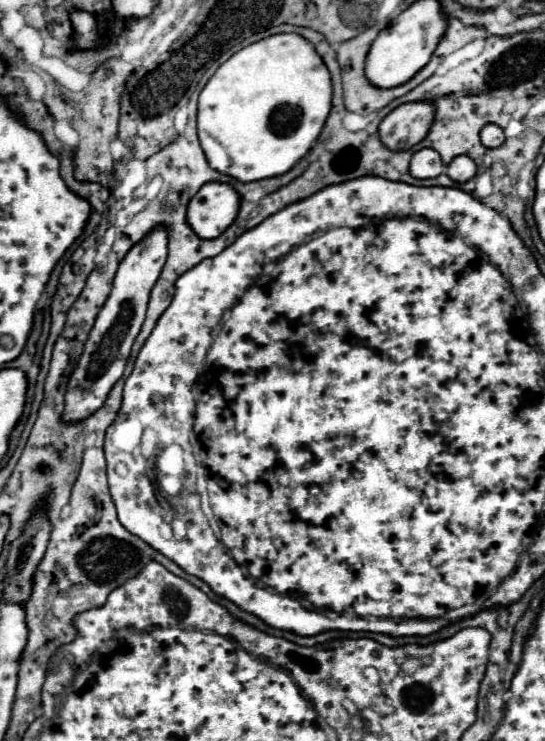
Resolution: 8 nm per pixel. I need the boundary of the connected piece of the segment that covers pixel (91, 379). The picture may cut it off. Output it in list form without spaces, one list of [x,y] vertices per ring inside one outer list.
[[[155,229],[145,239],[141,239],[119,263],[113,289],[97,315],[97,321],[89,333],[83,353],[73,369],[65,393],[65,407],[61,419],[65,423],[79,423],[103,407],[109,391],[121,379],[125,363],[131,353],[131,345],[145,321],[145,311],[149,303],[149,293],[159,279],[159,273],[167,259],[167,231]]]

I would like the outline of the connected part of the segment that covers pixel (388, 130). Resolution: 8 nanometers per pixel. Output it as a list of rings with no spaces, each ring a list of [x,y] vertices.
[[[405,103],[393,109],[379,125],[379,139],[391,151],[405,151],[417,145],[433,123],[431,103]]]

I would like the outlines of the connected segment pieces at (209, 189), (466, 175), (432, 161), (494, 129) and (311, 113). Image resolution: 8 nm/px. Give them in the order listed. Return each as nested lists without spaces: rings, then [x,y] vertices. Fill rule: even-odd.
[[[205,183],[187,205],[187,223],[201,239],[219,237],[239,213],[239,195],[227,183]]]
[[[467,155],[455,157],[455,161],[451,161],[451,165],[447,165],[447,175],[457,183],[469,181],[471,177],[475,177],[475,173],[477,173],[477,165]]]
[[[419,149],[411,157],[409,171],[417,179],[429,179],[445,173],[445,165],[441,163],[441,157],[435,153],[435,149]]]
[[[485,125],[481,129],[481,143],[485,147],[493,149],[493,147],[499,147],[503,141],[505,141],[505,133],[503,133],[501,127],[497,127],[497,125]]]
[[[295,33],[271,35],[229,57],[201,89],[197,103],[197,135],[207,163],[241,183],[287,173],[317,141],[331,111],[331,75],[309,41]]]

